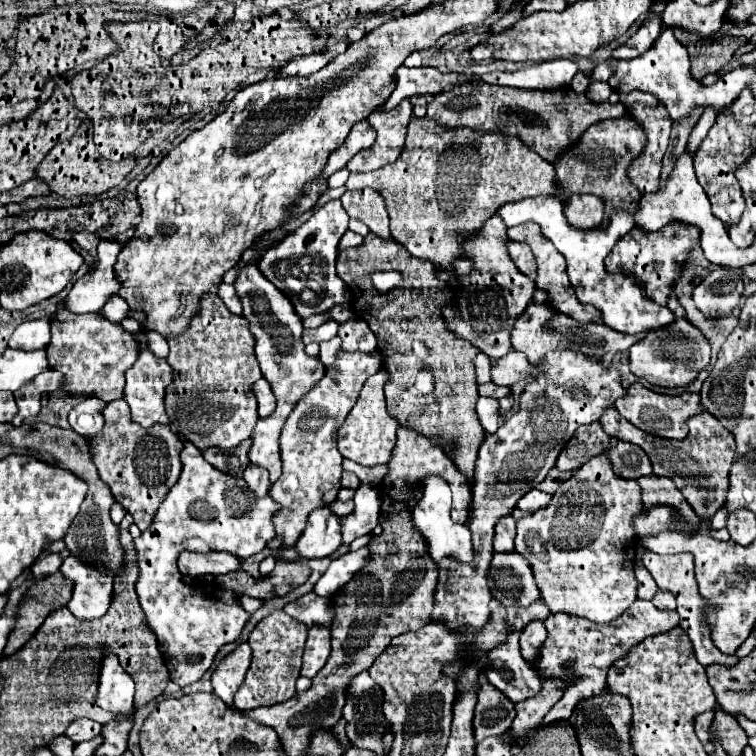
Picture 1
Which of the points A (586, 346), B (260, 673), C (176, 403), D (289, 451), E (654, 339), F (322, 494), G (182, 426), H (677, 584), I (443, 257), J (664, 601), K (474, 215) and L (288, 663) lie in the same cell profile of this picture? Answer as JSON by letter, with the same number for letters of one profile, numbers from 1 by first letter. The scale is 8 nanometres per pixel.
{"A":1,"B":2,"C":3,"D":4,"E":5,"F":4,"G":3,"H":6,"I":7,"J":8,"K":7,"L":2}

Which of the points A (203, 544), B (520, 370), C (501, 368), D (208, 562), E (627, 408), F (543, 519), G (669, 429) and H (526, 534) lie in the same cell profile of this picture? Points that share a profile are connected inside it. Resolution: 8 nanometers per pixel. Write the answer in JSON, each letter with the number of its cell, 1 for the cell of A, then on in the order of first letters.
{"A":1,"B":2,"C":2,"D":3,"E":4,"F":5,"G":4,"H":5}

